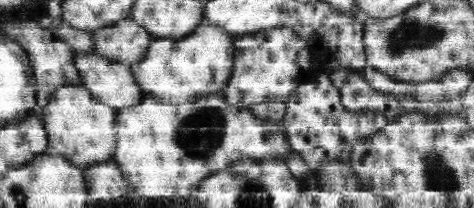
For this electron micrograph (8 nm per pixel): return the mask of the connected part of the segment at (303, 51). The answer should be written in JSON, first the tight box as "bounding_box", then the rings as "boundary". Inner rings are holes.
{"bounding_box":[223,27,328,109],"boundary":[[[273,27],[261,29],[234,40],[233,73],[223,95],[229,105],[248,109],[253,103],[265,103],[269,99],[287,103],[289,95],[307,81],[313,81],[320,71],[325,70],[319,64],[320,58],[328,57],[319,49],[301,39],[291,27]],[[317,65],[320,67],[317,69]],[[322,67],[322,68],[321,68]],[[320,69],[320,70],[319,70]]]}

